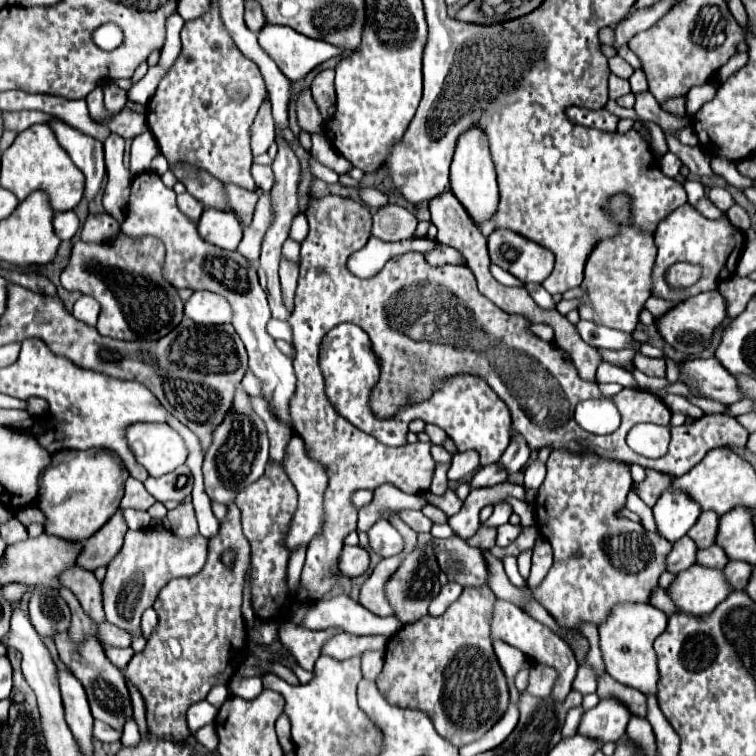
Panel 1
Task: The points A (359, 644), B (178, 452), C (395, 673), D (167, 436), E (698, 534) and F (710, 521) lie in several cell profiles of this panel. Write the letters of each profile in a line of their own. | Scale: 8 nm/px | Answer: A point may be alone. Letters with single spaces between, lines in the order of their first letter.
A
B D
C
E F

